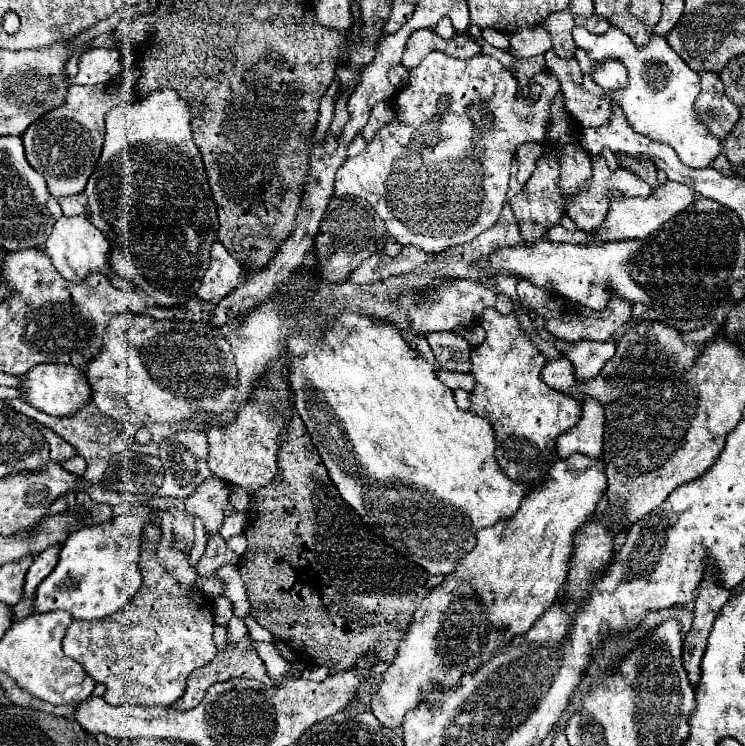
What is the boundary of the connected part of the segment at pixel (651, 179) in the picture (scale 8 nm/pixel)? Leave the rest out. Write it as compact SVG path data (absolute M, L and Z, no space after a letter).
M634 158L628 166L630 166L630 170L632 170L634 174L638 174L644 182L648 182L648 186L650 186L652 193L661 185L657 179L656 168L654 168L654 164L652 164L650 160L646 160L646 158L636 160L636 158Z

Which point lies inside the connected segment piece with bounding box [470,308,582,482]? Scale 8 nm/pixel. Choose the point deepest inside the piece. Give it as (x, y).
(527, 416)

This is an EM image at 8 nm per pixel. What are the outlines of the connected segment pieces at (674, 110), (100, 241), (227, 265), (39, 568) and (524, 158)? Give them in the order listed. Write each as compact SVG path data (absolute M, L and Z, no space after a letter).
M574 26L574 42L582 48L594 62L604 62L606 58L618 58L628 68L630 86L616 94L616 100L628 114L630 126L654 140L670 144L678 158L692 168L708 168L712 160L720 154L720 140L710 136L706 126L698 120L694 110L696 94L700 92L700 76L670 48L670 44L652 36L646 48L636 48L634 42L618 28L610 28L604 36L592 34L586 28Z
M62 216L62 218L58 218L58 222L54 224L54 230L46 242L44 252L52 258L52 264L58 268L58 272L70 282L82 282L84 278L88 278L88 274L100 272L104 276L112 276L116 288L126 291L135 290L134 284L117 277L112 272L112 268L110 268L110 242L86 216L76 216L76 218Z
M216 240L210 252L210 264L206 268L204 278L200 280L200 288L196 296L202 300L222 300L228 292L232 292L242 282L240 264L226 252L226 248Z
M52 546L52 548L44 550L42 554L34 556L34 564L30 566L30 570L26 574L26 584L24 584L24 596L26 598L34 600L38 584L54 570L54 566L58 562L58 552L60 552L60 546Z
M524 142L516 148L516 160L518 160L518 184L524 184L532 172L534 172L534 164L536 164L536 156L540 156L540 144L538 142Z

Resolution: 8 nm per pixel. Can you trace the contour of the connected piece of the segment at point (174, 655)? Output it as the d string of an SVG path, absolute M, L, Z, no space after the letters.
M146 524L140 570L144 582L136 596L116 614L100 620L74 620L68 628L62 650L76 660L88 676L106 686L104 700L114 706L170 706L186 692L186 680L192 670L214 660L212 642L214 610L212 599L196 586L184 586L156 558L156 546L162 532Z

